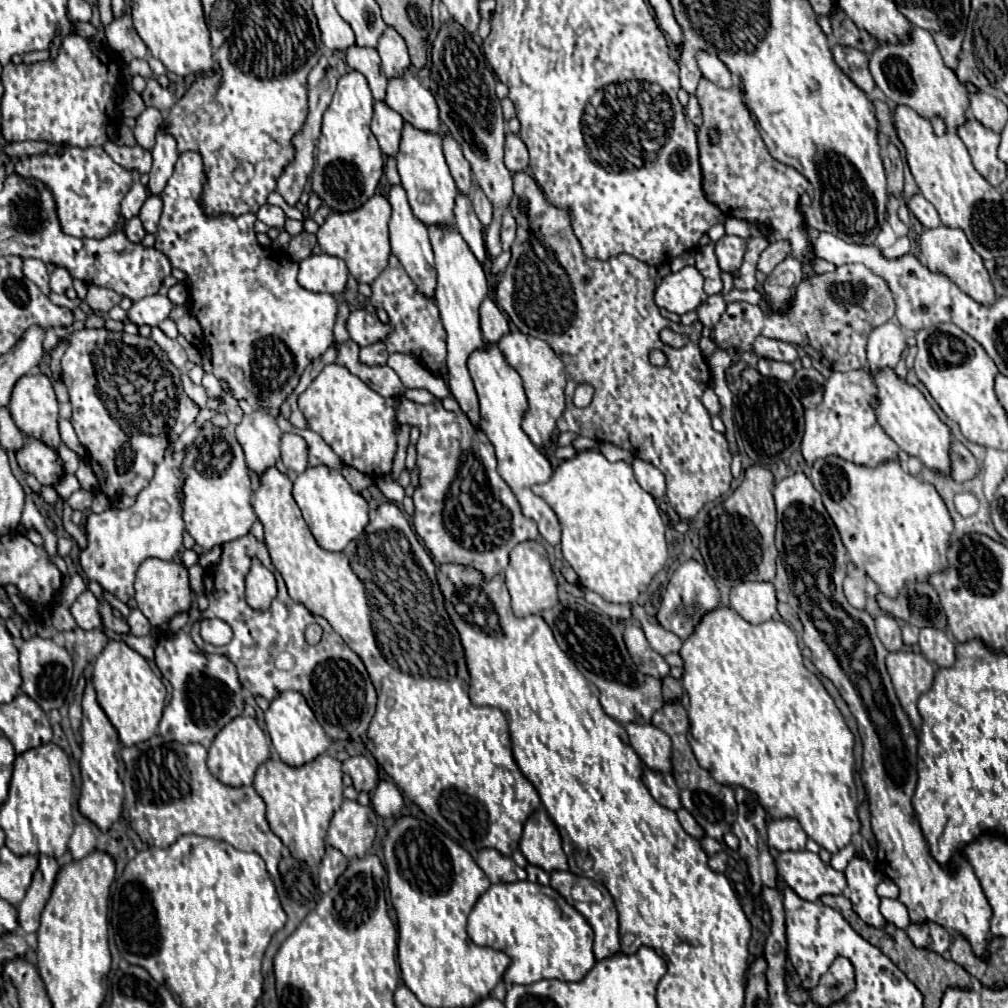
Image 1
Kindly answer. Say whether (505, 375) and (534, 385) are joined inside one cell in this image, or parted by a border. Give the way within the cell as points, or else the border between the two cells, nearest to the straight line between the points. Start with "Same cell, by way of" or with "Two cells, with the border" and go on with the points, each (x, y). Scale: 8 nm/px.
Two cells, with the border (497, 345), (509, 366), (521, 377), (522, 385), (527, 395), (529, 409), (527, 410), (526, 419), (522, 423), (523, 430), (537, 448), (547, 452)

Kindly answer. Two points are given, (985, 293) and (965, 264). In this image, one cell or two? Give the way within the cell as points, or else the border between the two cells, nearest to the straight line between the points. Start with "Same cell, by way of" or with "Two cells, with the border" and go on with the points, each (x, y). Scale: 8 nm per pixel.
Same cell, by way of (971, 283)

